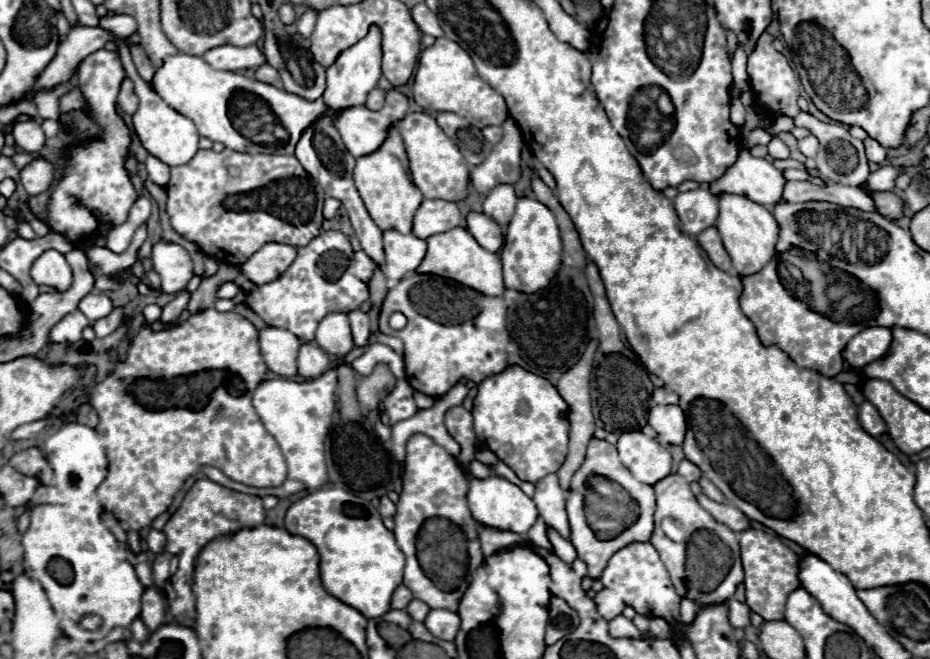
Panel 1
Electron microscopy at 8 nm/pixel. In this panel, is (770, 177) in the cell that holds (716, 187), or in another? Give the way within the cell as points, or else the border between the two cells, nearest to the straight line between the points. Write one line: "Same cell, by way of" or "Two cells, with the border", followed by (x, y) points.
Same cell, by way of (744, 182)

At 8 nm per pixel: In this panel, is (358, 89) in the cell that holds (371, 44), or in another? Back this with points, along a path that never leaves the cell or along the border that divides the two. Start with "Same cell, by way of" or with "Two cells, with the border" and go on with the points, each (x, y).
Same cell, by way of (349, 68)

